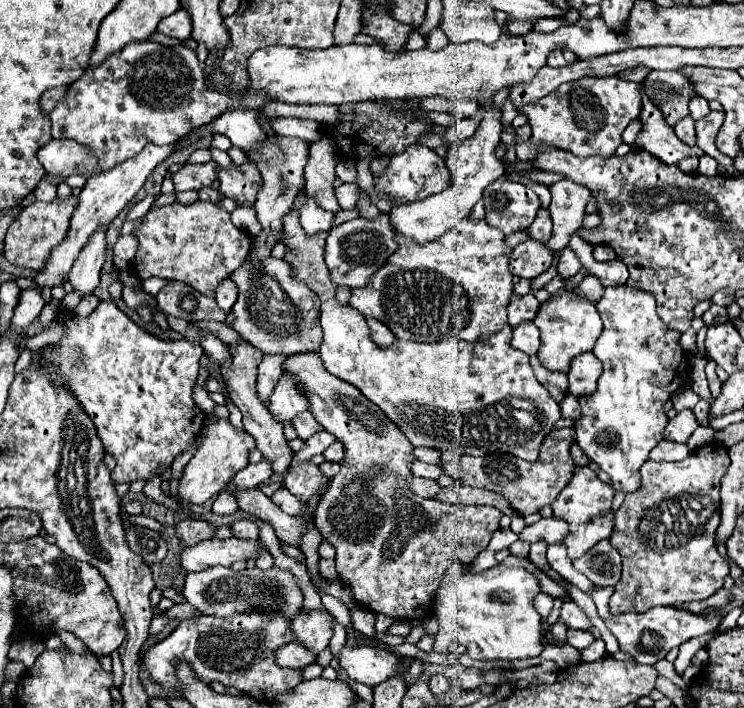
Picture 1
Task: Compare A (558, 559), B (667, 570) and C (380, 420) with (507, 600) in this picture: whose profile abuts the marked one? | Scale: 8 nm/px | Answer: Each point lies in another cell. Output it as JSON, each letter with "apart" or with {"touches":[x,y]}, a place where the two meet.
{"A":"apart","B":"apart","C":{"touches":[434,593]}}

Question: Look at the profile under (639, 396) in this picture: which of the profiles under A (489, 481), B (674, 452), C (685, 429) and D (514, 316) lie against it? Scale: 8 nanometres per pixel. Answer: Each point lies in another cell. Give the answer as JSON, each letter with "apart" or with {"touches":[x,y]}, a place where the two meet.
{"A":{"touches":[574,433]},"B":{"touches":[654,447]},"C":{"touches":[664,429]},"D":"apart"}

